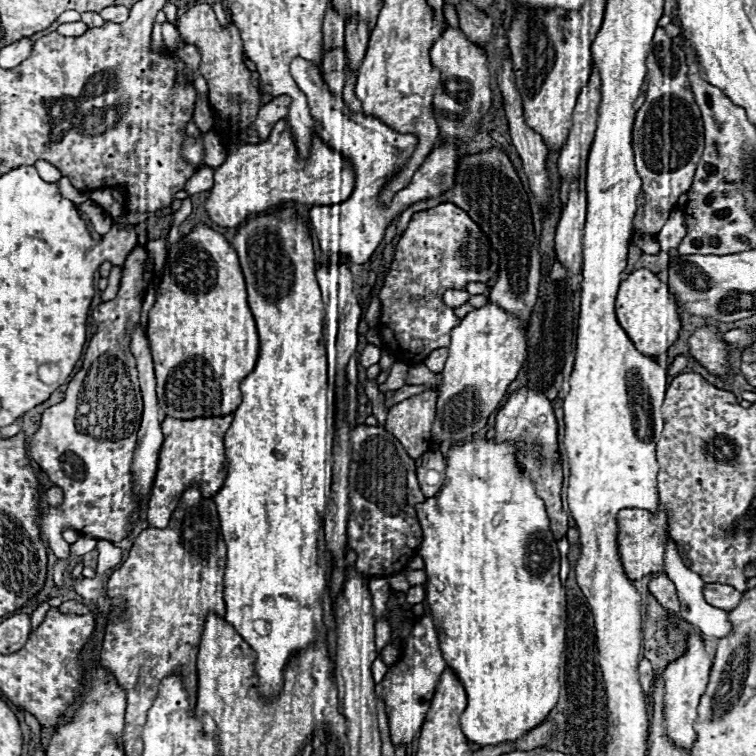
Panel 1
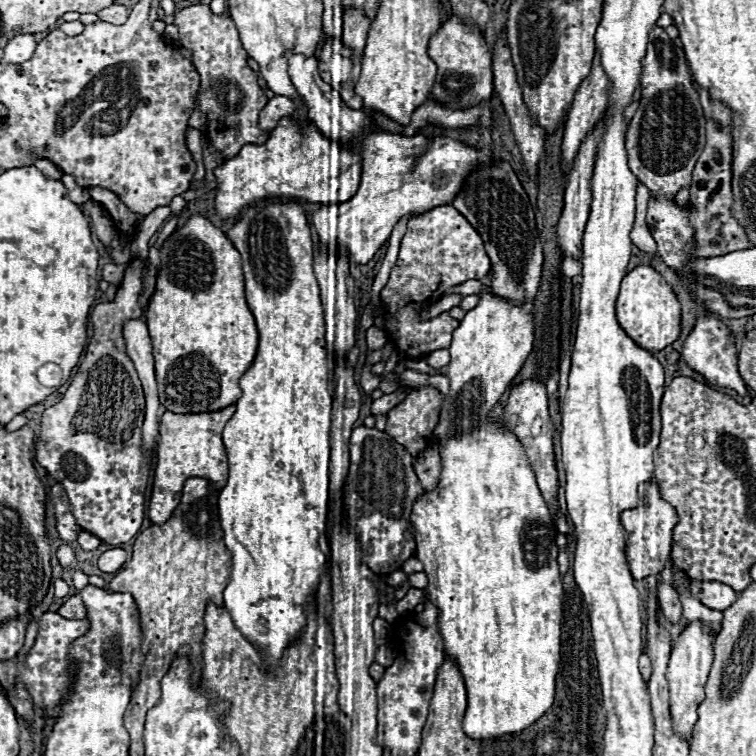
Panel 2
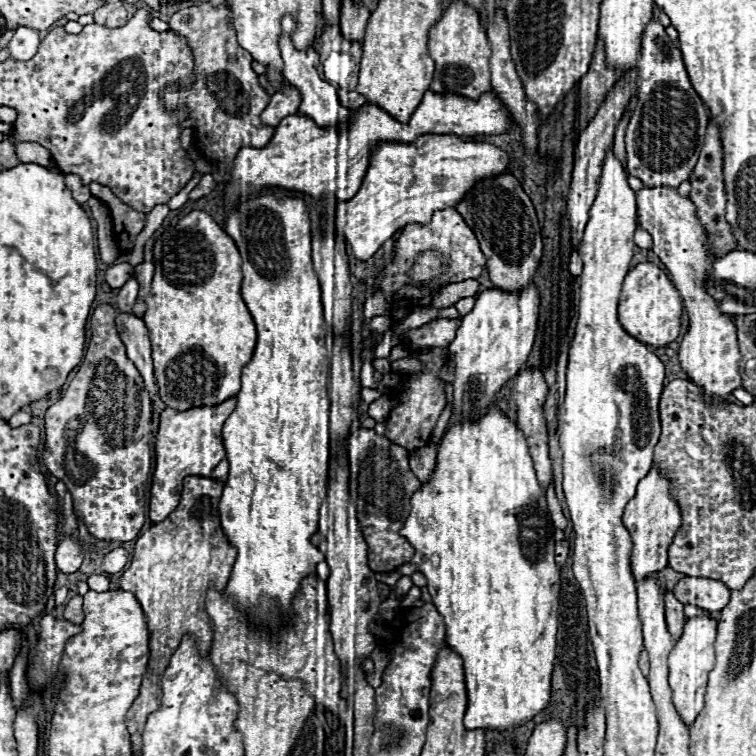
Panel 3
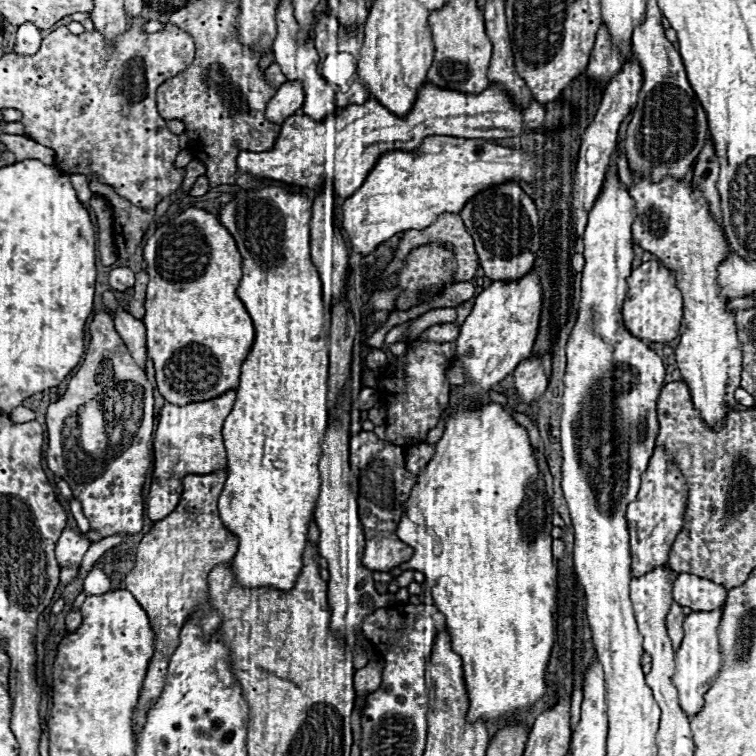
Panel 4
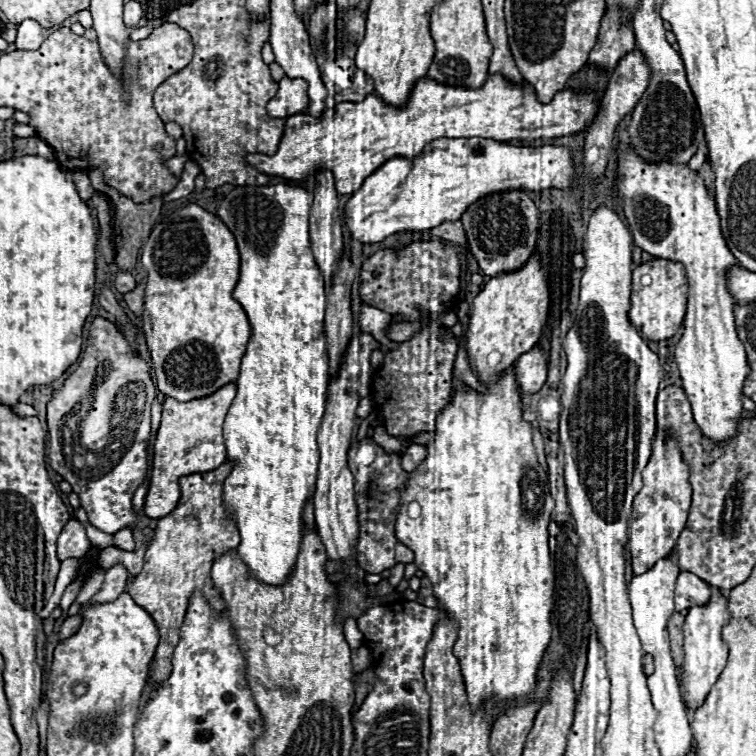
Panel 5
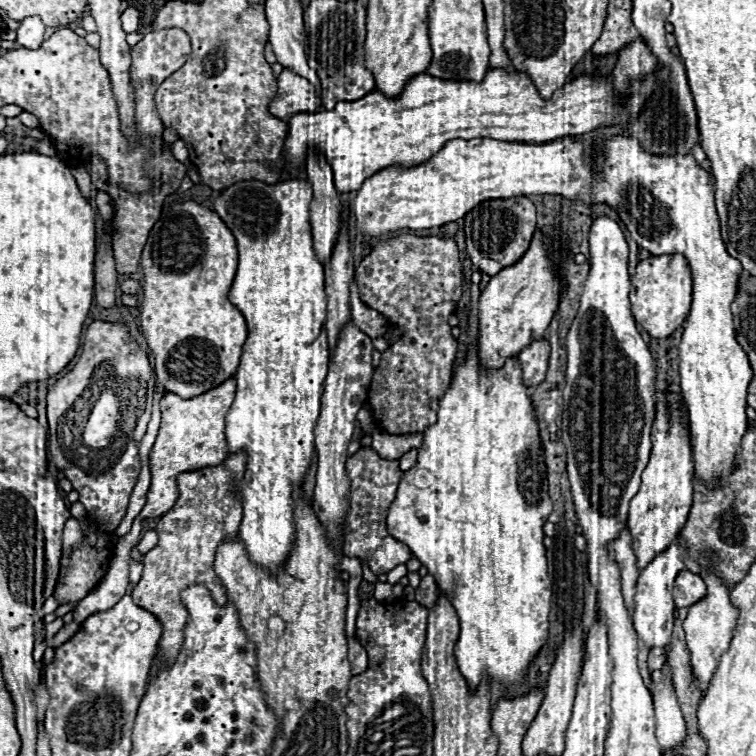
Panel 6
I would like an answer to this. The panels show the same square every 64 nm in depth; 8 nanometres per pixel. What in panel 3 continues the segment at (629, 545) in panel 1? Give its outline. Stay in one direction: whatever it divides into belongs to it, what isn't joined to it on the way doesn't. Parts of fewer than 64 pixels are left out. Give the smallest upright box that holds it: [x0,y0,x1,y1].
[622,468,682,580]

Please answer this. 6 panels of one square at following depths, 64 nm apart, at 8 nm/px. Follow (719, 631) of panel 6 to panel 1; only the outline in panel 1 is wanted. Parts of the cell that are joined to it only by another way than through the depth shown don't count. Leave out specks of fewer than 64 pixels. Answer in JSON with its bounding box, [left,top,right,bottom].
[664,634,712,750]

